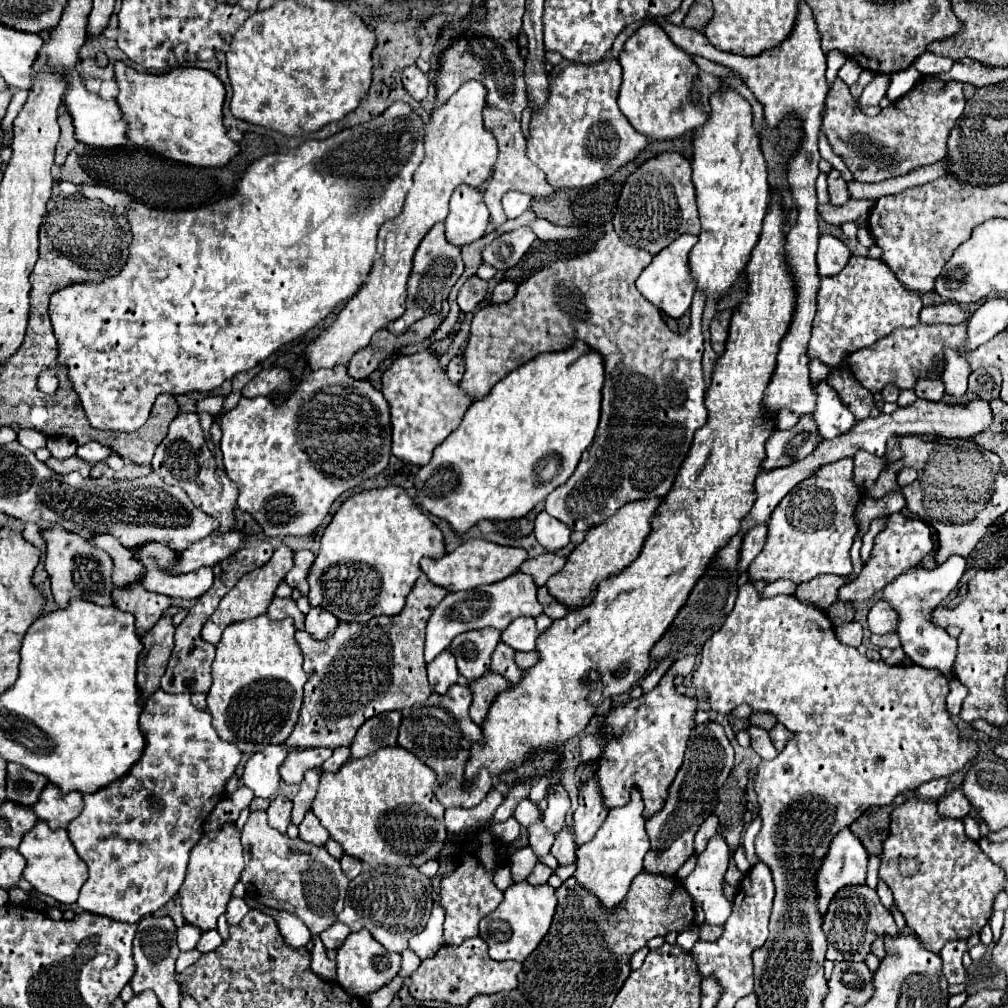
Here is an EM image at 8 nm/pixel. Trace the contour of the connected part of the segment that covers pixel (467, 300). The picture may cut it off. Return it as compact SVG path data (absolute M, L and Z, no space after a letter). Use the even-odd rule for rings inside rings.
M472 276L460 288L458 306L462 314L468 314L468 312L474 312L486 298L488 298L488 282L480 280L478 276Z

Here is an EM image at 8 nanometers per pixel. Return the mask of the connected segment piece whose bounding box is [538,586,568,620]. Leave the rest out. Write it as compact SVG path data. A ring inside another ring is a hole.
M546 586L538 588L538 602L542 604L542 614L546 614L552 620L558 620L558 618L566 616L566 612L568 612L566 608L562 608L562 604L556 598L552 598L548 594L548 588Z

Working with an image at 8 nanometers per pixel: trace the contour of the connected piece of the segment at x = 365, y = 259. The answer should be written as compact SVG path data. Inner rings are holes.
M394 102L384 114L380 114L378 118L374 118L366 124L358 124L354 128L342 130L326 140L306 140L296 150L286 152L286 154L270 154L270 152L276 152L276 142L268 136L258 136L258 134L248 132L242 142L244 150L230 164L226 164L222 168L184 166L184 164L172 162L168 158L162 160L162 156L150 154L150 152L148 152L148 168L146 168L144 150L132 150L128 154L124 154L124 152L90 152L90 156L84 156L84 160L82 160L84 166L102 184L128 192L130 196L134 196L140 202L122 212L128 218L132 236L134 236L132 246L130 246L130 258L128 258L128 264L122 266L122 272L114 278L106 278L100 284L72 284L64 290L54 292L52 300L50 300L50 318L52 318L52 326L56 332L56 340L58 340L58 362L68 364L70 380L82 400L82 406L84 406L84 412L86 412L90 424L96 430L134 432L134 430L142 428L142 424L146 424L150 410L162 392L168 392L174 396L188 394L188 392L210 392L210 390L218 388L224 380L234 378L238 372L246 372L246 370L254 368L256 364L266 360L272 352L276 352L286 342L292 342L298 336L306 334L310 328L314 328L318 322L322 322L336 308L336 304L354 296L358 292L358 288L362 286L362 282L366 280L374 258L378 256L376 236L378 236L380 226L386 220L392 220L400 214L406 192L410 190L410 184L412 184L412 174L424 158L424 144L422 144L420 132L424 136L424 122L420 120L420 116L416 116L416 112L412 112L408 104Z

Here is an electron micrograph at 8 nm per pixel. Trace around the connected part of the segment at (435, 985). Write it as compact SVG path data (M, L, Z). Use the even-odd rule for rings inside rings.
M482 938L464 940L458 948L442 946L430 960L422 960L418 970L408 978L410 996L416 1000L438 1000L454 1006L468 1006L470 1000L478 994L496 994L502 990L514 990L518 972L522 970L520 962L494 962L488 956L488 944Z

